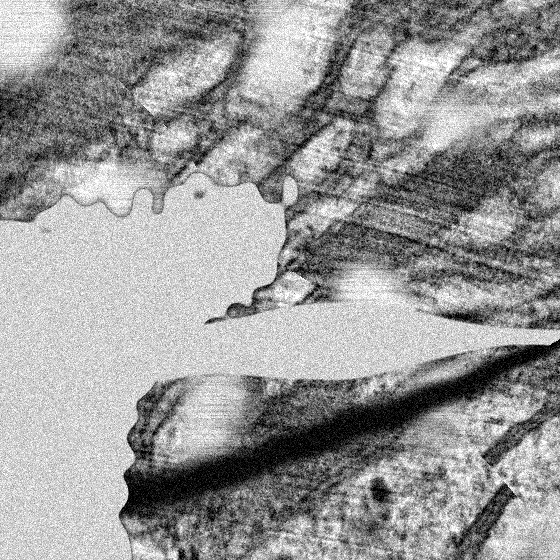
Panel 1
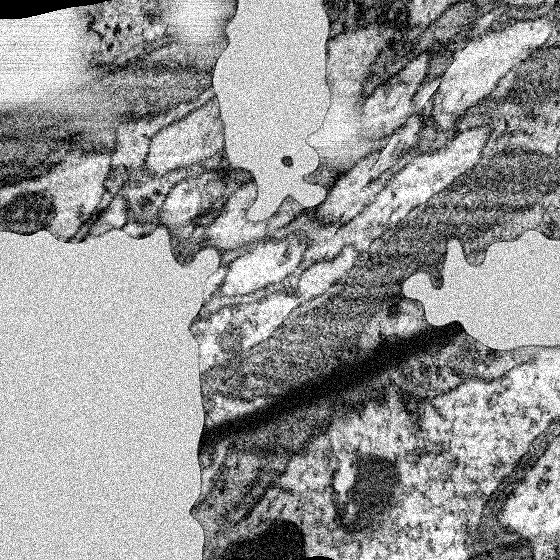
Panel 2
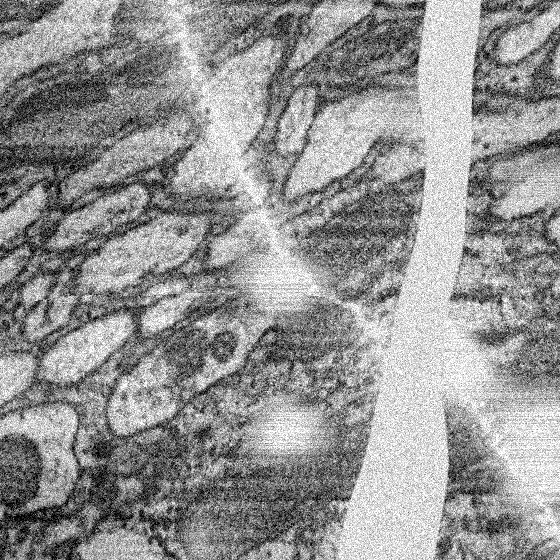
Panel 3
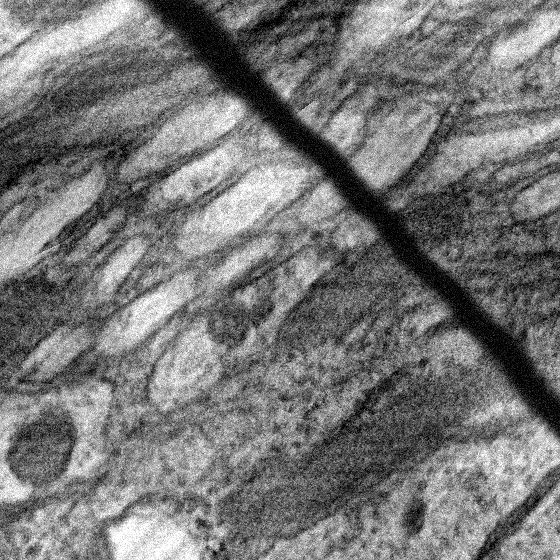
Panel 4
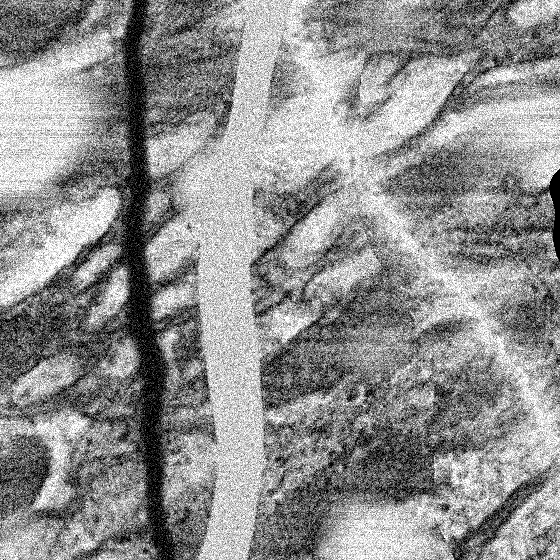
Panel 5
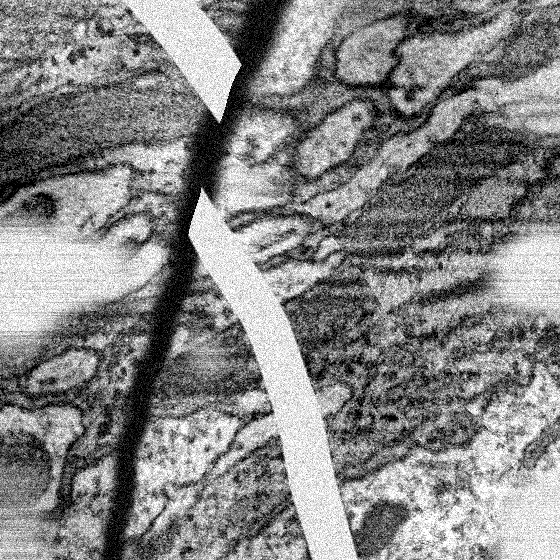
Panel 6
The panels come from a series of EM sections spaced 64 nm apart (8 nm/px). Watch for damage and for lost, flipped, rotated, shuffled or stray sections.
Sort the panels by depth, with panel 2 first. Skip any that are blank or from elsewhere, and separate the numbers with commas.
2, 6, 1, 5, 4, 3

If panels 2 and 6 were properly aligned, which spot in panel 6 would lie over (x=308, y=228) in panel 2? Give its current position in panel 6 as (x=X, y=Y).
(x=301, y=162)

